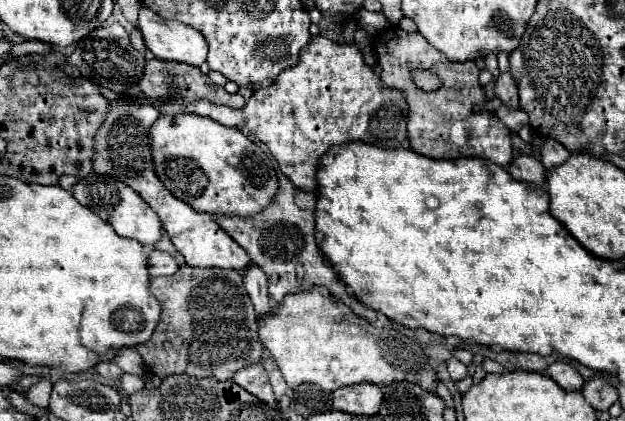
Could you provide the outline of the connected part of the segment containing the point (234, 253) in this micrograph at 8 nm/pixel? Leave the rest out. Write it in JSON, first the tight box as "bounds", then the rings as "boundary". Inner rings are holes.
{"bounds":[94,101,252,269],"boundary":[[[114,101],[110,105],[110,113],[96,137],[96,159],[94,171],[100,175],[112,175],[118,181],[132,187],[142,199],[154,209],[160,217],[162,227],[166,229],[170,241],[184,257],[186,265],[190,267],[220,267],[220,269],[246,269],[252,261],[250,255],[226,237],[212,215],[202,215],[190,209],[190,205],[178,201],[156,177],[150,157],[150,143],[148,143],[148,129],[160,117],[160,113],[152,105],[118,105]]]}

